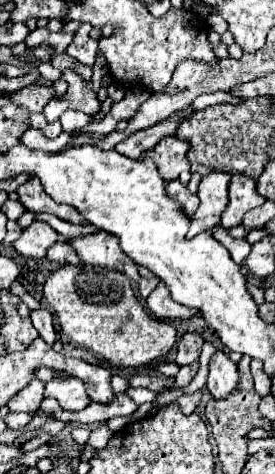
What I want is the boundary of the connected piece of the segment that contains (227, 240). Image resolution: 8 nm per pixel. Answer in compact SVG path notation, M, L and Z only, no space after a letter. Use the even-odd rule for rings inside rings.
M217 228L217 230L213 232L213 236L229 250L229 254L231 254L231 258L233 258L235 264L243 264L243 260L249 256L251 244L249 244L245 238L241 238L241 240L231 238L231 236L229 236L225 230L221 230L221 228Z

